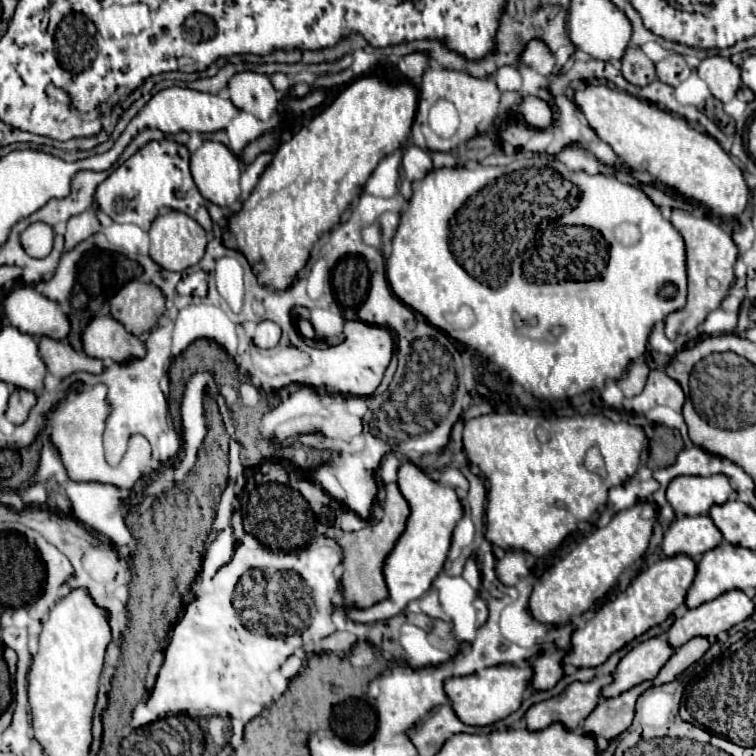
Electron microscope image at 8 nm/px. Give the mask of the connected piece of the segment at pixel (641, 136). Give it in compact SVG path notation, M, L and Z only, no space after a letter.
M581 84L573 92L573 102L587 118L591 130L607 142L613 152L639 172L649 172L657 182L677 188L684 199L711 208L711 212L731 218L745 210L749 188L743 180L741 168L719 146L715 138L691 128L683 118L639 102L639 98L603 84Z

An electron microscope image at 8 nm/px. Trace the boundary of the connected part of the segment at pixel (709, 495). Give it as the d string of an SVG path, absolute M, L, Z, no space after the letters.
M679 476L667 488L667 500L677 516L701 516L711 506L725 504L733 488L727 476Z

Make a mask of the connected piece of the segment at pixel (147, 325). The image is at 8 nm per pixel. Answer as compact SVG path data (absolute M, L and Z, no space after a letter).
M131 280L109 298L109 308L115 320L139 336L157 324L165 312L165 298L157 286Z

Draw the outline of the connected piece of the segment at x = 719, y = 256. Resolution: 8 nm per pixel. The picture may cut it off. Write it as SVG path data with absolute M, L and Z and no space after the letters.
M673 210L671 224L681 232L687 248L687 274L689 274L689 296L683 310L671 312L665 318L665 334L669 340L675 340L681 334L687 334L695 330L711 310L715 310L721 300L725 298L727 290L731 288L731 282L735 278L733 266L737 260L737 244L733 238L717 224L713 224L707 218L695 218L693 214L685 210Z

